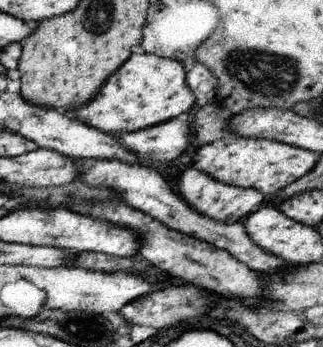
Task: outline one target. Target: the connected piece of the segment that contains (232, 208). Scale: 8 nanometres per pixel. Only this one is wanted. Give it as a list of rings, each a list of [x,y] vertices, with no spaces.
[[[188,168],[180,174],[180,180],[178,180],[178,196],[190,206],[194,208],[198,214],[210,218],[210,220],[216,220],[216,222],[222,222],[222,224],[238,224],[238,220],[242,216],[248,216],[252,214],[264,200],[264,194],[254,190],[254,188],[236,188],[236,186],[230,186],[230,184],[222,184],[218,180],[214,180],[212,176],[204,174],[204,172],[198,172],[194,168]]]

